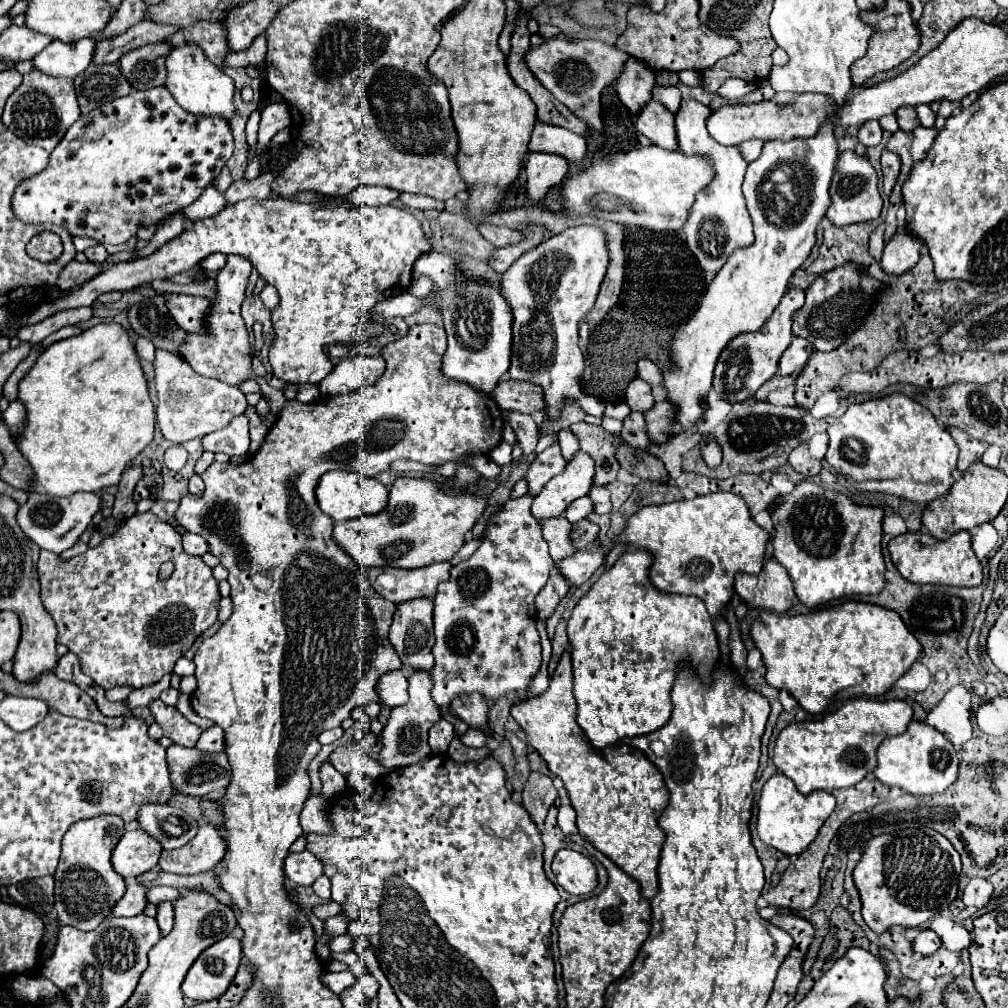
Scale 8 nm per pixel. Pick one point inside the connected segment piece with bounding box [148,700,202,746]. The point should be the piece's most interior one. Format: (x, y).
(176, 727)

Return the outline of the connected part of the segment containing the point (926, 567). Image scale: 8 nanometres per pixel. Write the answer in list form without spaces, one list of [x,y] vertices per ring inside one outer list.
[[[960,530],[948,540],[936,540],[928,532],[906,532],[890,540],[888,552],[898,572],[914,584],[944,584],[944,586],[980,586],[982,564],[976,558],[970,534]]]

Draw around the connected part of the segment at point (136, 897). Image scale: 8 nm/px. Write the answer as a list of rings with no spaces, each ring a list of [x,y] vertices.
[[[134,884],[126,888],[126,894],[116,902],[110,916],[136,916],[146,904],[146,888],[142,884]]]

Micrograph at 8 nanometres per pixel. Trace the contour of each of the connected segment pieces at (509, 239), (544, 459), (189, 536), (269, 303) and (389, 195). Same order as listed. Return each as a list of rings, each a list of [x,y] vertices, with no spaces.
[[[484,224],[484,238],[492,242],[494,246],[508,246],[524,240],[524,234],[506,226],[494,226],[494,224]]]
[[[554,444],[550,448],[546,448],[542,454],[536,456],[536,460],[530,464],[524,480],[528,482],[528,492],[532,496],[538,496],[540,490],[544,488],[544,484],[554,478],[556,474],[560,474],[566,468],[566,460],[560,454],[560,446]]]
[[[184,532],[182,534],[182,548],[186,554],[190,556],[202,556],[204,552],[208,552],[206,548],[208,544],[204,544],[204,538],[200,538],[198,534],[192,534],[192,532]]]
[[[266,286],[266,288],[262,290],[260,298],[262,298],[262,302],[264,302],[264,306],[266,306],[268,310],[274,310],[274,308],[278,306],[278,302],[280,302],[280,296],[278,296],[278,290],[276,290],[274,286]]]
[[[358,186],[348,196],[342,196],[354,206],[382,206],[398,198],[398,192],[386,186]]]

